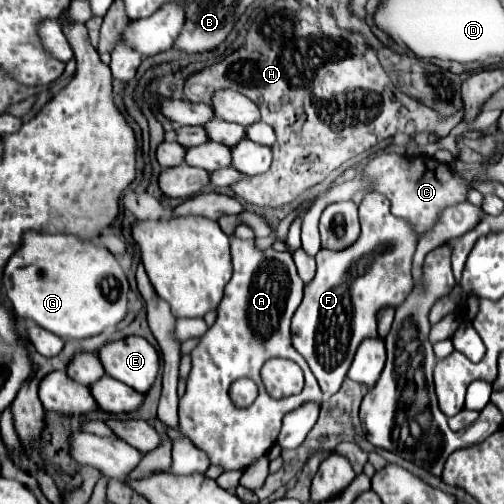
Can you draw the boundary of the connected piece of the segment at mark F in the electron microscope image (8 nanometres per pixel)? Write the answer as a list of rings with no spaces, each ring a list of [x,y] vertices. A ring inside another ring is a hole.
[[[369,193],[359,205],[361,219],[361,237],[343,251],[327,251],[321,249],[317,253],[317,275],[311,283],[305,285],[305,297],[291,319],[291,343],[305,357],[313,375],[319,381],[321,391],[329,397],[339,391],[347,369],[353,361],[353,355],[363,339],[377,337],[377,313],[383,307],[399,307],[413,289],[411,279],[411,259],[417,247],[415,231],[403,223],[403,219],[395,219],[389,211],[387,199],[383,195]]]

